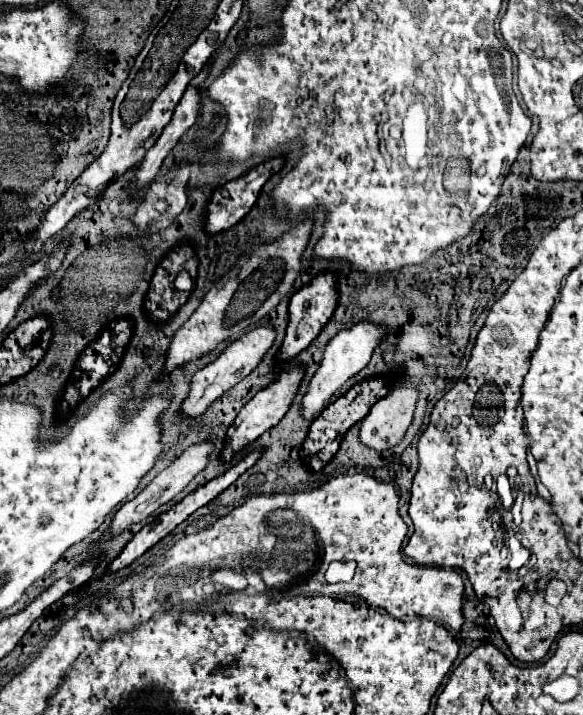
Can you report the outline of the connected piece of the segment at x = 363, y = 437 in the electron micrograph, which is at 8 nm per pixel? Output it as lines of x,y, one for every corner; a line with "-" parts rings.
409,386
381,398
361,420
359,440
375,452
397,446
413,420
415,400
417,392

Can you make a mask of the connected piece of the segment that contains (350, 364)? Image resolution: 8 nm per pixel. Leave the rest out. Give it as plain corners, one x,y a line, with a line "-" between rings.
359,322
347,330
341,330
325,348
323,352
323,360
321,366
317,368
315,376
309,382
309,388
301,400
301,418
311,422
315,420
325,408
327,408
327,400
331,400
331,396
349,380
353,378
357,372
361,372
367,364
369,358
375,350
375,346
381,342
381,338
385,336
385,328
383,326
375,326
371,322

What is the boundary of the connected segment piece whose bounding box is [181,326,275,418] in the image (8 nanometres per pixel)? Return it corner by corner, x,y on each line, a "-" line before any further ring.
261,326
261,328
255,328
251,330
249,334
241,336
239,340
235,340
215,362
207,364
205,368
201,368
193,380
191,380
191,386
189,386
189,394
187,398
183,400
181,404
181,414
187,416
187,418
197,418
197,416
203,416
205,410
223,394
227,394
237,382
241,382
263,358
263,354
269,350
269,346
273,344
275,340
275,332
271,330
271,326

